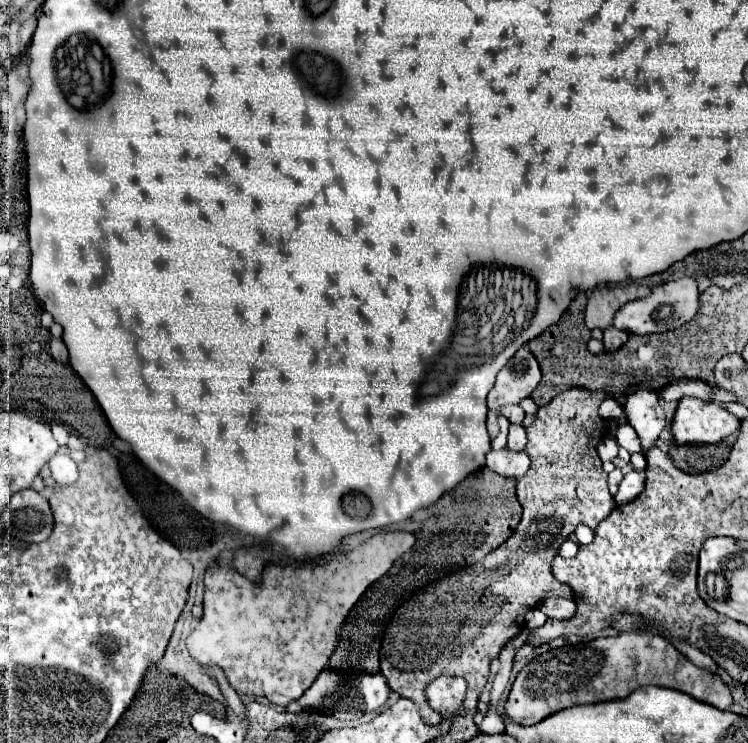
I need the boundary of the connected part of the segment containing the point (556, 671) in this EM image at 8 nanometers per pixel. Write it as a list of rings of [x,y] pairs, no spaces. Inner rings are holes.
[[[624,631],[616,637],[600,637],[590,643],[550,649],[532,659],[522,667],[512,685],[506,701],[506,717],[520,725],[536,725],[566,707],[624,699],[642,685],[676,689],[722,711],[732,705],[730,689],[722,683],[722,679],[690,663],[662,635]]]

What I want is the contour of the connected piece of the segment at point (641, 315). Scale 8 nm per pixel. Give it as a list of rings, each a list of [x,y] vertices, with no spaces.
[[[692,277],[662,283],[662,285],[654,287],[648,297],[630,301],[624,307],[620,307],[618,313],[614,315],[614,327],[622,329],[622,331],[628,331],[628,333],[638,333],[638,335],[672,331],[672,329],[684,325],[686,321],[690,321],[696,315],[696,311],[700,307],[698,297],[700,297],[698,283]]]

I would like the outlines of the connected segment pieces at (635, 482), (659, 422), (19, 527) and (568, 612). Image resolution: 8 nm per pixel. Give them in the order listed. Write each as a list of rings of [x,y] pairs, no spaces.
[[[630,471],[630,473],[626,473],[614,501],[618,505],[624,505],[624,503],[636,499],[644,491],[644,481],[646,481],[646,471]]]
[[[636,391],[628,395],[626,411],[628,423],[636,429],[642,441],[642,455],[646,455],[666,425],[660,397],[656,391]]]
[[[26,489],[12,497],[8,509],[2,513],[6,533],[26,543],[40,543],[50,537],[54,517],[48,499],[38,491]]]
[[[544,599],[538,609],[552,619],[570,619],[576,613],[576,605],[572,599]]]

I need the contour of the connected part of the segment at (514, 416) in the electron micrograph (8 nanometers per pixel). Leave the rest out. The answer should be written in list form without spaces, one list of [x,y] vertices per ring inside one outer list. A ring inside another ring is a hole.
[[[506,405],[500,409],[500,413],[514,425],[520,425],[524,421],[524,411],[520,405]]]

